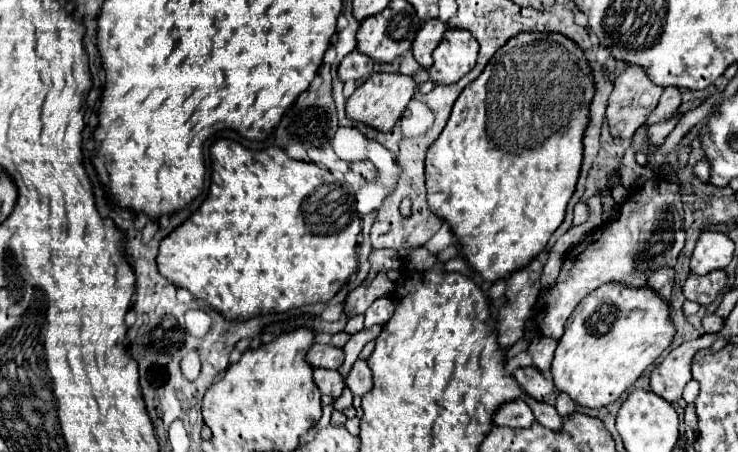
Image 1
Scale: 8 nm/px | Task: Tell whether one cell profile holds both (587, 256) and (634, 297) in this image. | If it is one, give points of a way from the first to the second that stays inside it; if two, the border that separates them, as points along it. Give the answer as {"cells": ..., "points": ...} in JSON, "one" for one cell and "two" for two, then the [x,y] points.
{"cells":"two","points":[[561,339],[561,336],[564,334],[566,321],[577,307],[577,304],[601,286],[613,282],[633,288],[642,288],[647,285]]}

